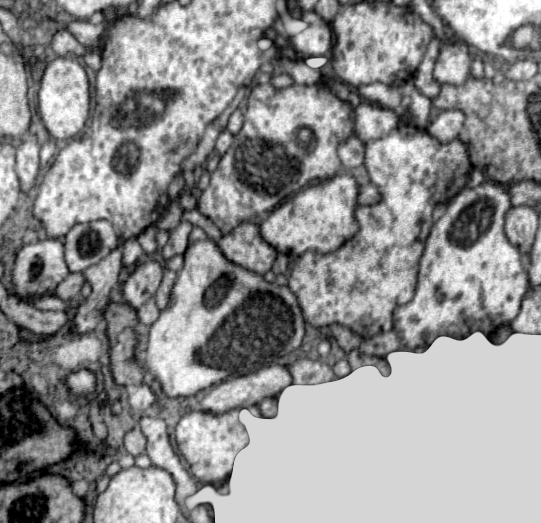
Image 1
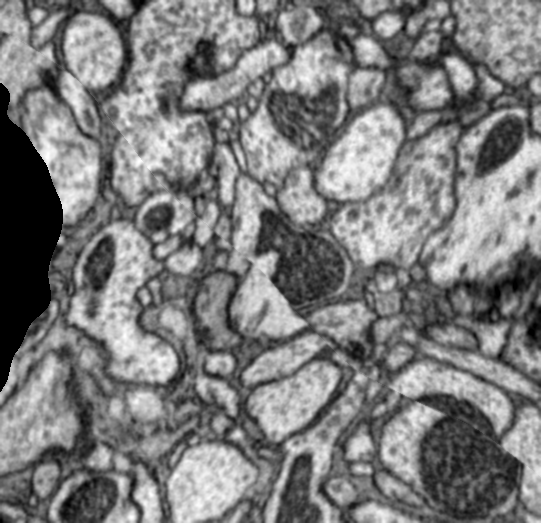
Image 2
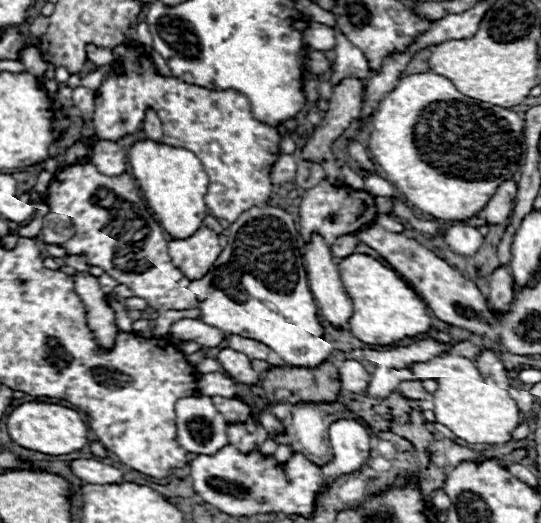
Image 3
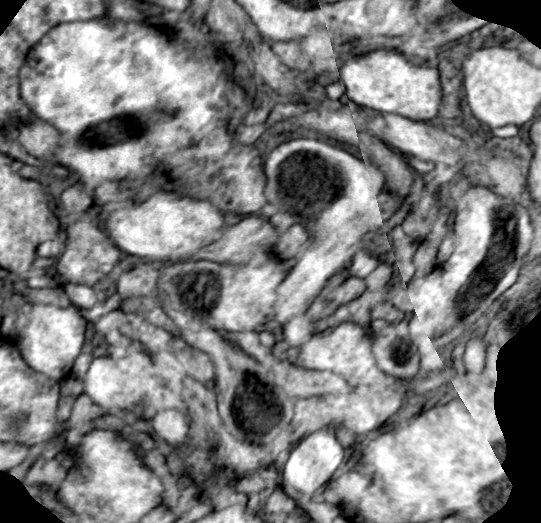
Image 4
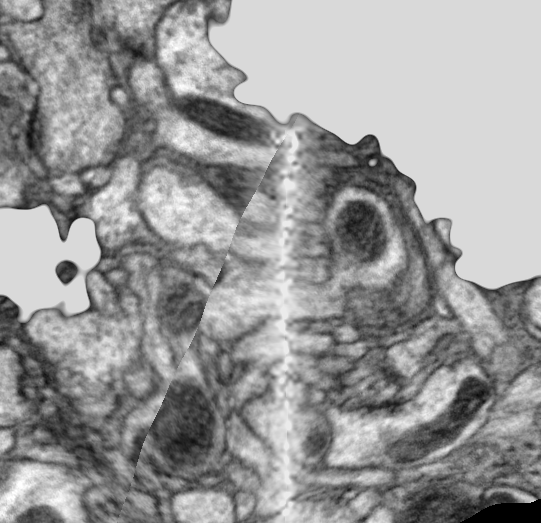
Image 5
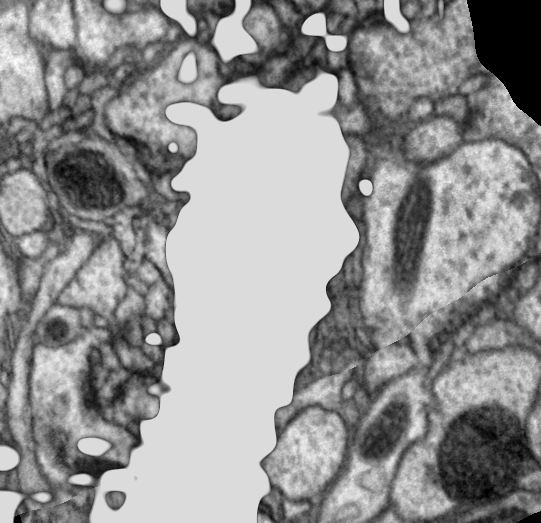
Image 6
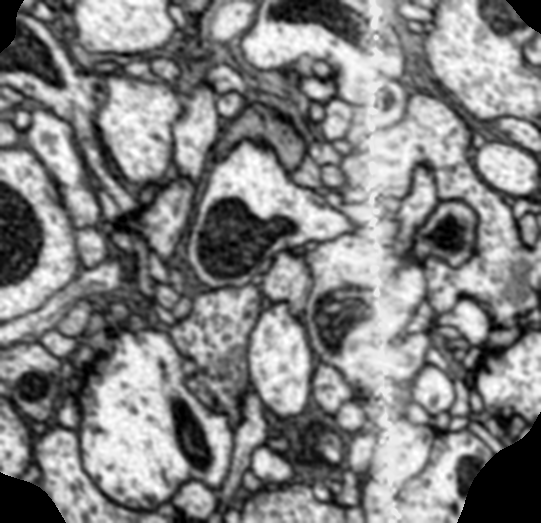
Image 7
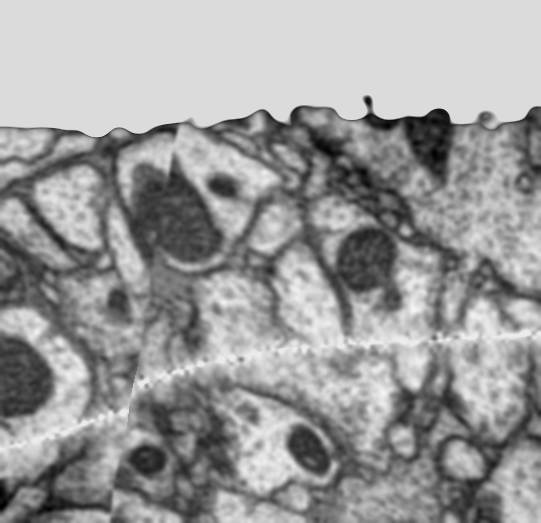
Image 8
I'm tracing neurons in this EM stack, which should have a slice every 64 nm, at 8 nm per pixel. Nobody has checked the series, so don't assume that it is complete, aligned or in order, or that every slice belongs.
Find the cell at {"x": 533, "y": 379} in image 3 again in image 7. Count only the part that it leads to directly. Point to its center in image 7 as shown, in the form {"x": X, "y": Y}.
{"x": 40, "y": 10}

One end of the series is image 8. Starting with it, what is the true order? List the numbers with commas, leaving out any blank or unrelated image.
8, 1, 3, 2, 7, 4, 5, 6

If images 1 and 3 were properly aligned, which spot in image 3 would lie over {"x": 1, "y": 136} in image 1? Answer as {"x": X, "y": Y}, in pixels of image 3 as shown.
{"x": 81, "y": 497}

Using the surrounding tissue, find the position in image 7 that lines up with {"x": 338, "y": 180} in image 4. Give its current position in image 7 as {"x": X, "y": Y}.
{"x": 230, "y": 213}

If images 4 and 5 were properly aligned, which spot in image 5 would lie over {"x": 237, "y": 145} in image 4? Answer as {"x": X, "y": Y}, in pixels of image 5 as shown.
{"x": 323, "y": 157}

